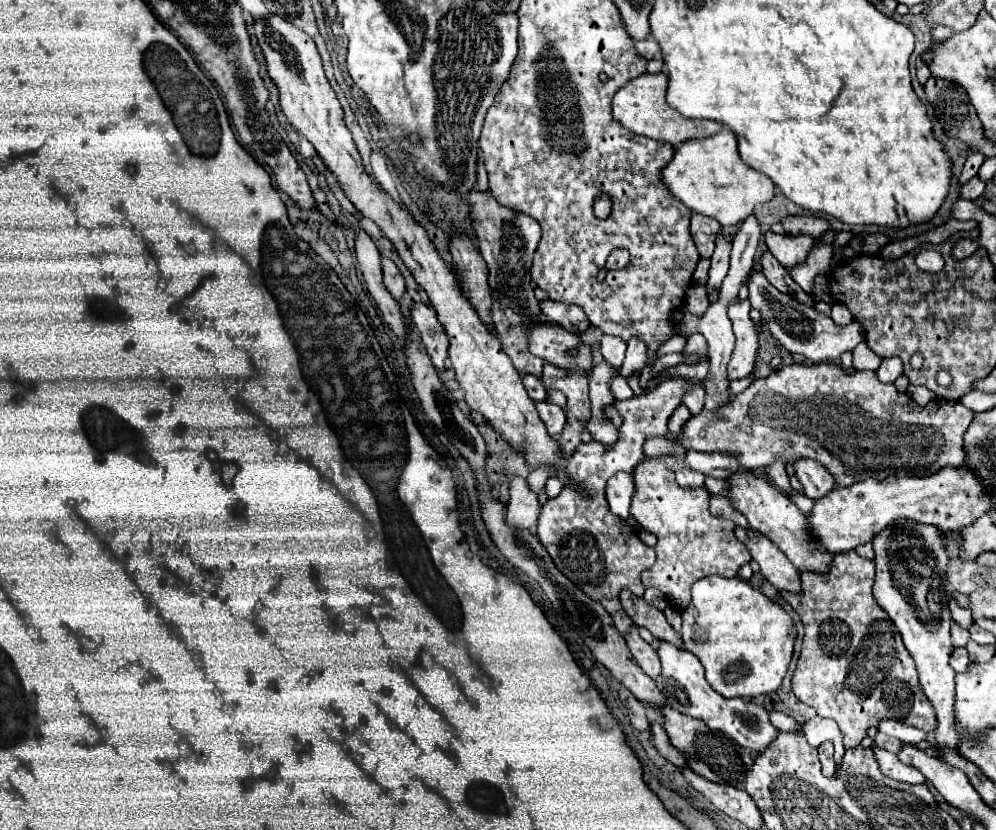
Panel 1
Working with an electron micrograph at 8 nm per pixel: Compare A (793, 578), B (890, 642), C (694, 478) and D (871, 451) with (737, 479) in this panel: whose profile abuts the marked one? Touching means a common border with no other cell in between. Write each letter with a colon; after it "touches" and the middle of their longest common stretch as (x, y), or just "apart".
A: touches (775, 545)
B: touches (821, 571)
C: apart
D: touches (747, 468)

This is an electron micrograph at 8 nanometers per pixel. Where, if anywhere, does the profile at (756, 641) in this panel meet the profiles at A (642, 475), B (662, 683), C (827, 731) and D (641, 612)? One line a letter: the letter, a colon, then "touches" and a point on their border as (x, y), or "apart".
A: touches (703, 578)
B: touches (707, 680)
C: apart
D: touches (681, 638)

